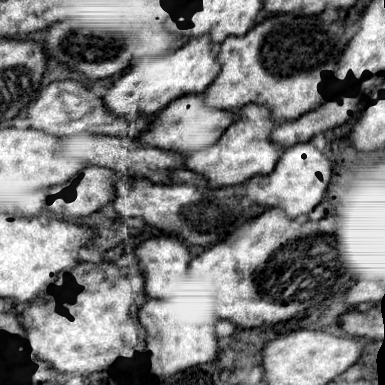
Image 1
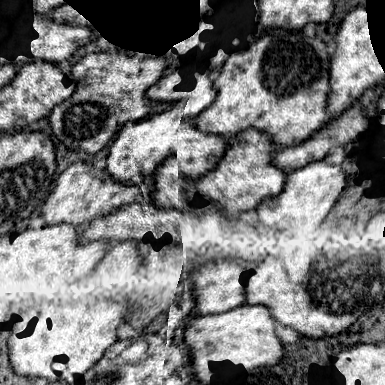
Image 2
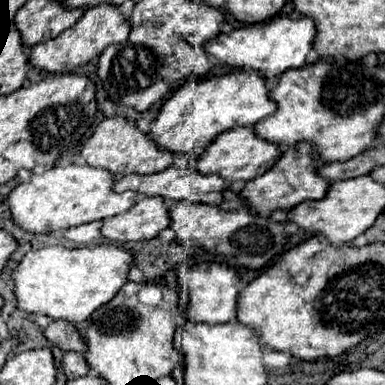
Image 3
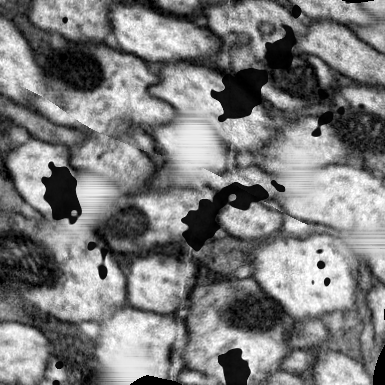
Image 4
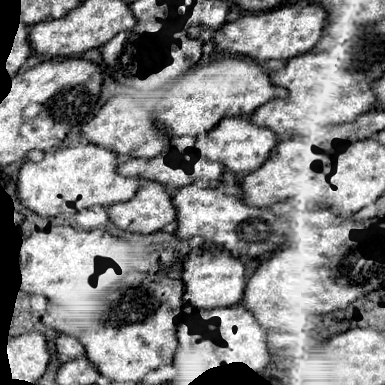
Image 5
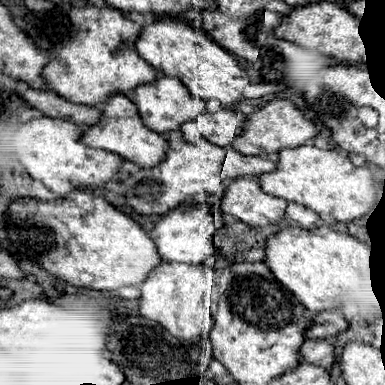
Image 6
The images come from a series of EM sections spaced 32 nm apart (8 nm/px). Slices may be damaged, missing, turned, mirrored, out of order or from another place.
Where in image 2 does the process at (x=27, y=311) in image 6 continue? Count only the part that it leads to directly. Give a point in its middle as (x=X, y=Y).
(x=370, y=376)

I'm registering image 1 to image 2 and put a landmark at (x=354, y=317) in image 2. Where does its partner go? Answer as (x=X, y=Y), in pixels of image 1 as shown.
(x=304, y=304)

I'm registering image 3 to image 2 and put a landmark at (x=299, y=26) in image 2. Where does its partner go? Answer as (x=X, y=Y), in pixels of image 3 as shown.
(x=362, y=54)

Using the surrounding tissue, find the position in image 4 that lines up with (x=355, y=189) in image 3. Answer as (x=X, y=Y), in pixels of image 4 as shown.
(x=40, y=153)

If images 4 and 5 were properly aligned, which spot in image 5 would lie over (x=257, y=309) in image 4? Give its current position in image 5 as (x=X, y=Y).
(x=122, y=302)

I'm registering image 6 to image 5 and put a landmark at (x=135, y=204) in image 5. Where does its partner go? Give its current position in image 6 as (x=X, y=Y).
(x=255, y=196)

